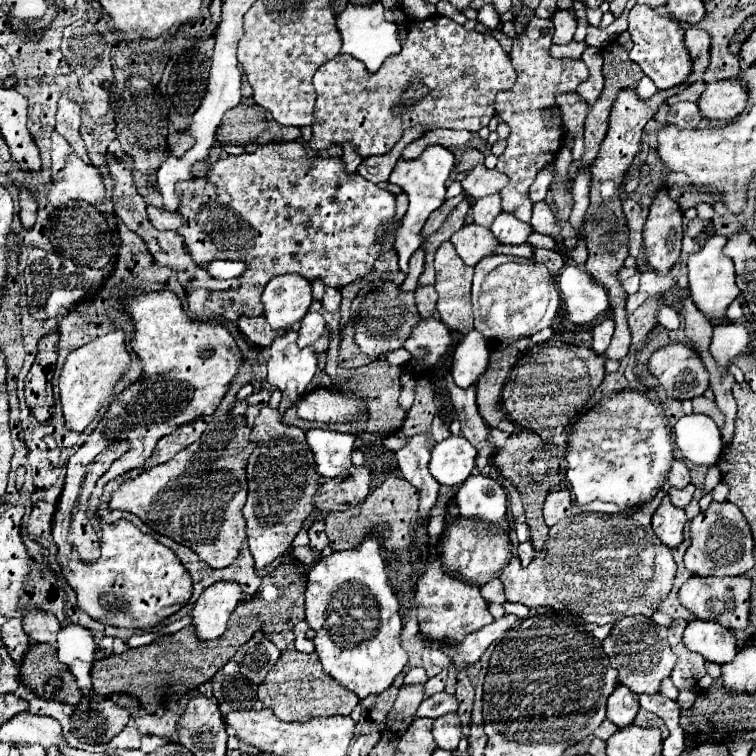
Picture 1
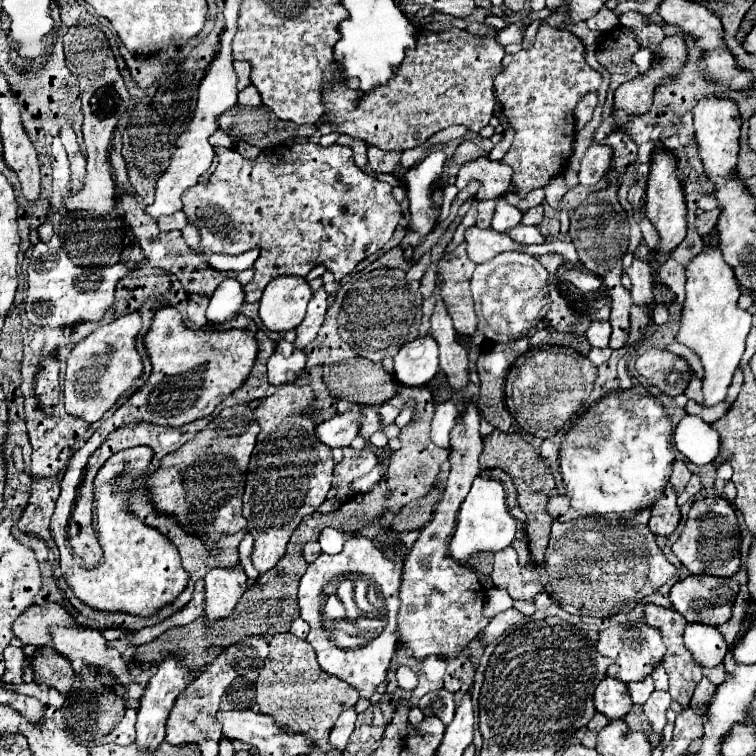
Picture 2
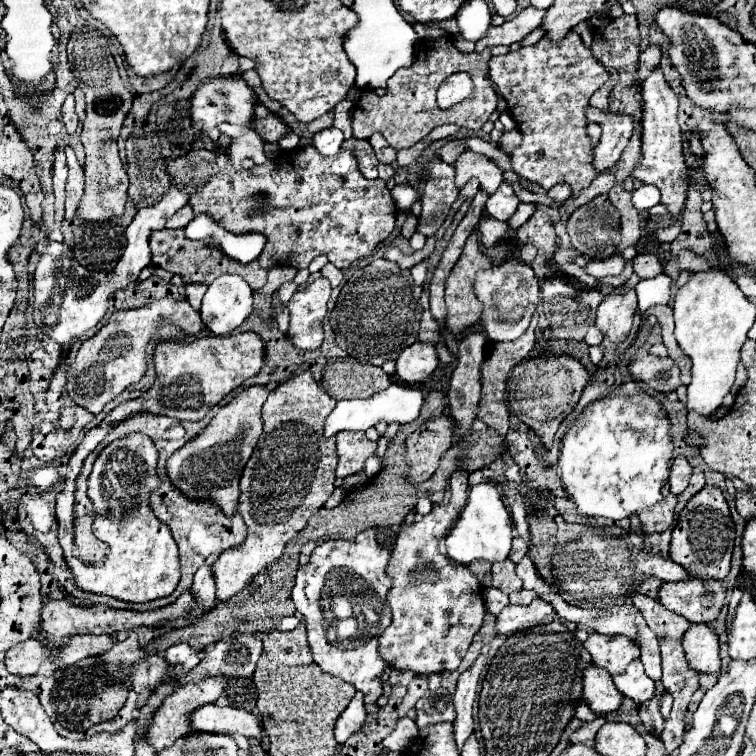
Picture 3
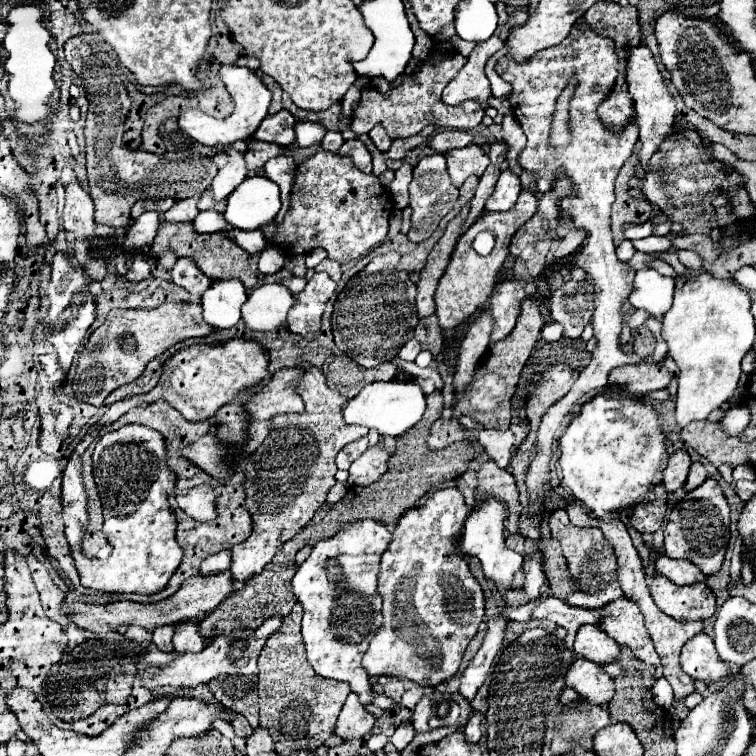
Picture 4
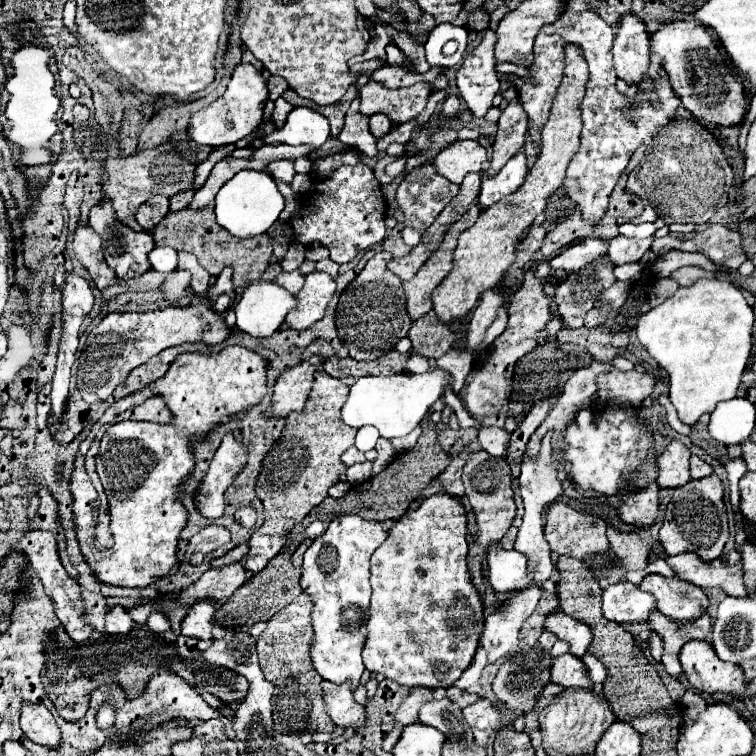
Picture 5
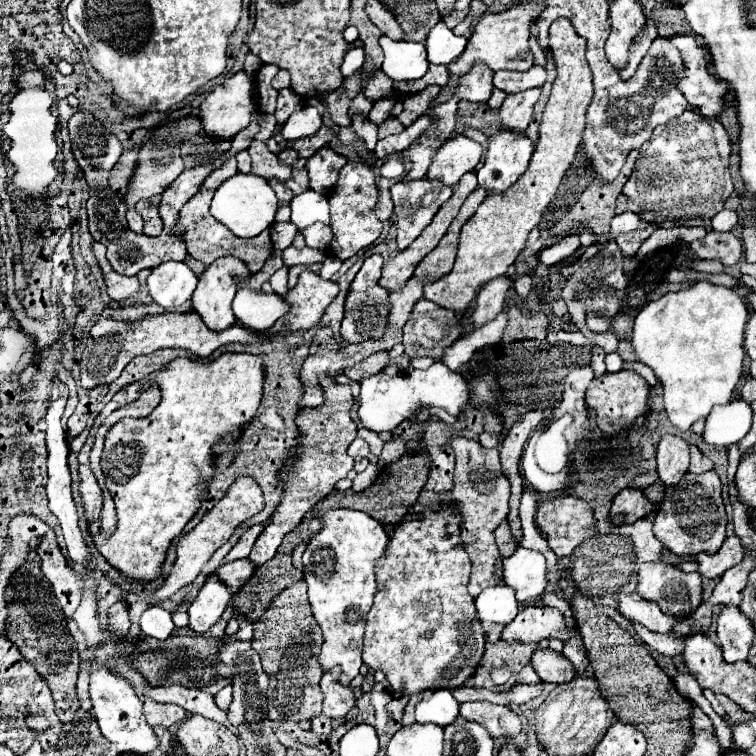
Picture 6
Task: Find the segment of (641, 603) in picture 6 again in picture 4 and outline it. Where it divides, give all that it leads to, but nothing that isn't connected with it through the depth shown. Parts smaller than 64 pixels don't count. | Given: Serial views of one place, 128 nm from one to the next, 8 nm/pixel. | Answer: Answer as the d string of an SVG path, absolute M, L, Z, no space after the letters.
M546 598L546 602L537 605L532 611L532 619L546 619L562 628L566 628L567 635L563 640L565 649L573 651L573 644L576 635L576 628L582 624L598 624L598 616L604 612L602 608L576 608L568 606L566 602L558 598Z

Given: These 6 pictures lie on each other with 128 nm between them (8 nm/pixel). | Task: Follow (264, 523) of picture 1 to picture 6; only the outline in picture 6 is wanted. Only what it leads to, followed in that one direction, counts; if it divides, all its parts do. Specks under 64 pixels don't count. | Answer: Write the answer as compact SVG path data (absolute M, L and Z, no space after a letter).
M319 376L318 382L324 390L325 400L322 406L304 408L296 416L296 424L302 432L298 462L284 470L284 474L286 474L284 478L288 480L288 488L286 488L286 494L280 502L280 506L272 514L272 524L268 524L264 528L264 532L258 536L254 548L248 556L254 564L264 564L266 560L270 560L276 554L282 538L290 530L294 530L302 522L304 514L316 502L326 498L334 490L336 482L346 478L348 472L354 468L354 460L346 454L346 448L356 438L356 430L358 430L356 422L352 420L352 406L354 406L355 399L351 389L349 385L339 384L329 376Z

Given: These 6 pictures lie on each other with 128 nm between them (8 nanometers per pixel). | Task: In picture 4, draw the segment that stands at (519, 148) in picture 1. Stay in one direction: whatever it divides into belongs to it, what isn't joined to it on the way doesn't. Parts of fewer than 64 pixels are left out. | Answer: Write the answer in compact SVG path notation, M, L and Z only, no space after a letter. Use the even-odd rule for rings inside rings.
M574 24L568 38L556 46L544 48L532 56L532 60L526 60L524 64L516 64L514 60L506 60L502 56L496 64L496 72L512 84L512 94L508 98L512 112L516 120L520 122L528 144L524 152L520 154L518 162L522 168L536 172L536 188L538 192L548 192L554 188L554 182L558 180L558 172L562 170L566 178L574 186L572 196L560 198L560 208L570 212L574 226L582 226L588 236L582 248L570 258L576 268L582 268L588 278L594 282L594 338L598 340L598 346L592 352L592 362L580 372L578 380L570 388L570 392L560 398L556 404L548 408L548 412L542 416L538 438L534 444L534 456L526 470L526 490L530 498L530 518L534 520L534 526L540 528L540 508L544 506L546 494L550 488L550 456L552 456L552 442L554 434L564 420L566 414L570 414L572 406L588 392L600 392L606 386L608 372L616 366L635 364L645 357L636 353L626 354L620 350L618 334L622 330L622 314L620 306L628 300L632 292L634 282L634 270L630 264L624 264L616 260L614 244L610 236L610 206L614 202L614 180L624 166L624 162L632 156L634 144L638 142L638 124L636 118L632 118L622 130L608 128L600 116L596 116L596 108L610 96L616 76L618 76L618 56L616 46L610 38L596 36L596 32L590 28L590 24ZM570 74L576 74L578 88L574 92L572 104L570 104L570 128L572 128L572 142L566 148L548 148L548 134L550 134L550 118L554 112L554 102L560 96L562 88L568 84Z

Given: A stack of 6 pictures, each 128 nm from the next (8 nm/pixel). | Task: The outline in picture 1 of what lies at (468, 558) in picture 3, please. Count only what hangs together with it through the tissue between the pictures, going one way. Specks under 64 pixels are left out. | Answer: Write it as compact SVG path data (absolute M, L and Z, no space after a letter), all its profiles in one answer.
M482 474L468 476L456 492L456 504L460 516L466 516L468 520L486 522L504 532L510 530L506 520L506 494L494 478Z

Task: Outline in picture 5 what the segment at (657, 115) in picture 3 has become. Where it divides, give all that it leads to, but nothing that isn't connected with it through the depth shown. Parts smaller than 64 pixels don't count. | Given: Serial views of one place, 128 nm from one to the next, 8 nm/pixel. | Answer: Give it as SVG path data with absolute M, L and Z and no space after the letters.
M632 12L622 14L618 22L618 34L612 44L614 68L618 78L638 84L640 90L652 92L648 64L650 64L650 42L644 22Z

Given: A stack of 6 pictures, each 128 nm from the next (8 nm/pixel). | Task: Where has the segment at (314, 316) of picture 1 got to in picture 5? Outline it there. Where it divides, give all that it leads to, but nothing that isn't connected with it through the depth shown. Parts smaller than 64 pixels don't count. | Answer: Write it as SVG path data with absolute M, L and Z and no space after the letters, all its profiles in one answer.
M324 272L306 274L302 290L296 294L298 306L286 316L286 326L294 330L310 328L314 322L322 320L328 302L336 292L336 282Z

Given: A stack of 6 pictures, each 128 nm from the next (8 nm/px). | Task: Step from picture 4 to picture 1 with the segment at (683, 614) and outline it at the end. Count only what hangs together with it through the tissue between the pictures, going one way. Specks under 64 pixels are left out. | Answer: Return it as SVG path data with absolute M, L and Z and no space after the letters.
M692 576L688 578L680 590L678 600L680 604L694 614L698 620L712 620L724 628L738 628L744 630L748 626L748 596L750 596L752 580L746 576L726 576L726 578L702 578Z

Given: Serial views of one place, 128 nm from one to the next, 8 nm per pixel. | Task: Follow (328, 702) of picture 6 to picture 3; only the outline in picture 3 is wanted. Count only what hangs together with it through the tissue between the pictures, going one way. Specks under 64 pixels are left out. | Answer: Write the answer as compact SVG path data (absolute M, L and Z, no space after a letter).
M356 692L356 696L352 698L352 702L348 704L348 708L340 714L340 718L336 720L334 726L334 736L338 744L344 744L348 740L350 734L358 732L366 722L366 710L364 710L364 696L360 692Z

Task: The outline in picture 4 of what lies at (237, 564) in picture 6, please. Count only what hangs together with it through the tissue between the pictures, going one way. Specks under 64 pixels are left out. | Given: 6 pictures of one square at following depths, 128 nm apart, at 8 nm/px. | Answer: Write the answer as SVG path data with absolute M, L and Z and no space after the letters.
M228 570L218 572L218 574L210 574L210 576L192 576L188 580L184 580L184 584L180 586L180 590L176 594L172 594L166 600L160 602L152 602L152 604L138 604L138 602L130 602L130 600L120 600L120 602L110 602L104 606L96 606L96 604L84 604L84 602L74 602L74 604L64 604L64 612L70 614L72 622L80 628L86 628L90 632L106 632L106 630L116 630L120 626L142 626L148 632L152 632L158 626L164 624L178 624L182 620L202 620L202 616L206 616L208 612L212 612L228 594L232 592L232 574Z

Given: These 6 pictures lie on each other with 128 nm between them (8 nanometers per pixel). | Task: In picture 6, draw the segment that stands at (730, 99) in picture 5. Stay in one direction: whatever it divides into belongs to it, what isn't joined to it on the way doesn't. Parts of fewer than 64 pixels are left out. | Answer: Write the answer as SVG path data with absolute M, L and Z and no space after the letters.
M672 36L670 40L680 50L686 64L686 80L680 80L678 88L684 92L688 104L698 106L698 110L708 118L720 114L726 84L708 72L704 46L698 44L692 36Z

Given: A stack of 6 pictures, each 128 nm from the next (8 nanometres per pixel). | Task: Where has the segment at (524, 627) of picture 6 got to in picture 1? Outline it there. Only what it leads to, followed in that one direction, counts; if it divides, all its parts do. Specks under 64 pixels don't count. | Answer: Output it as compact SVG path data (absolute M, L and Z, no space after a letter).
M646 616L620 618L612 626L612 632L602 640L602 648L610 658L612 668L618 670L618 682L636 694L658 692L660 682L670 676L676 664L676 654L670 650L666 640L666 626L658 626L652 618Z

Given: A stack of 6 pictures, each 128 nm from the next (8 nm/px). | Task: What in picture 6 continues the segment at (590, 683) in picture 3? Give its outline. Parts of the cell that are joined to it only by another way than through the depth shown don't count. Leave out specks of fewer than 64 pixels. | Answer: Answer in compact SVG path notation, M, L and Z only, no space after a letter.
M550 648L536 650L530 658L530 664L542 682L554 682L554 684L560 682L562 684L562 682L568 682L574 674L572 662L564 654L558 654Z

